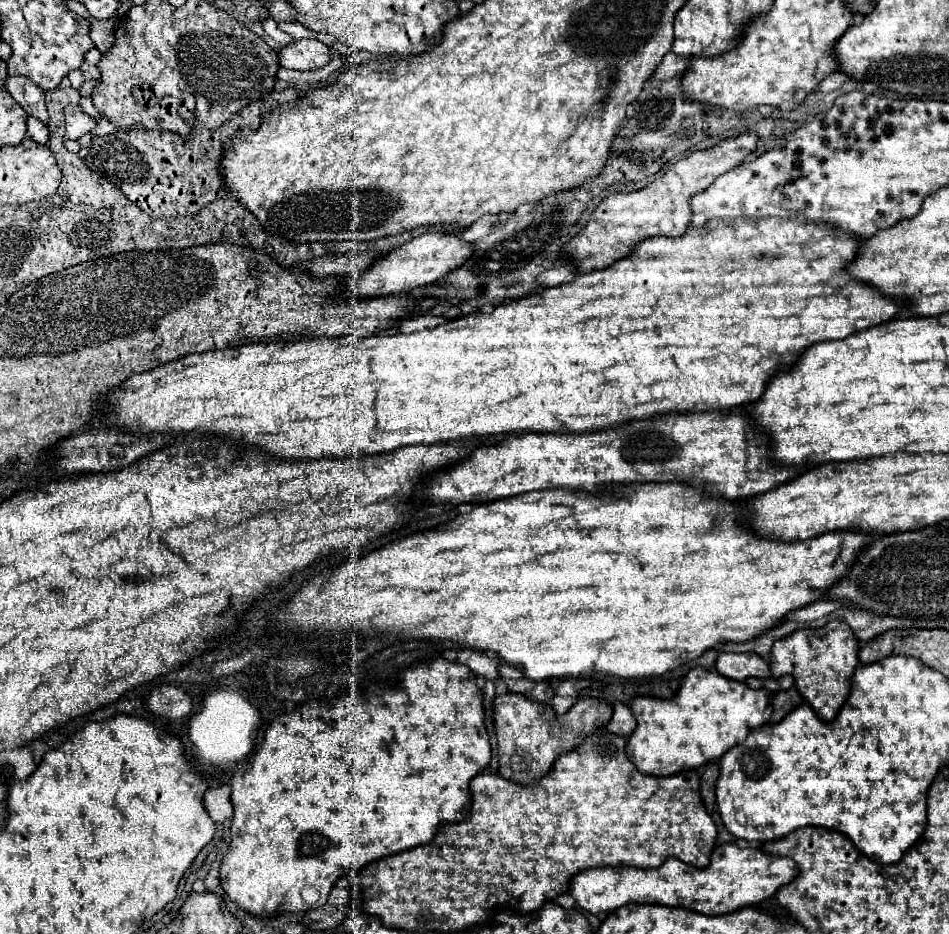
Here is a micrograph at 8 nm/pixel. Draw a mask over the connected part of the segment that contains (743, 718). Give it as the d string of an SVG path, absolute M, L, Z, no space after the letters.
M695 667L683 677L678 693L672 699L635 697L631 701L637 727L627 741L626 753L645 775L677 775L711 763L729 751L729 747L741 745L771 715L769 693L765 689L751 689L703 667Z

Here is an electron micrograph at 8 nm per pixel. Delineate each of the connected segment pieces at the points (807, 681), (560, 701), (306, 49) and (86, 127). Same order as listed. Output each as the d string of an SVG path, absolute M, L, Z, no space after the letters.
M829 621L827 625L823 625L823 627L819 627L819 629L801 629L801 631L791 633L791 635L785 637L785 639L779 639L779 641L773 645L769 667L771 667L771 675L773 675L773 677L781 677L781 675L785 675L785 673L793 675L795 685L797 685L797 689L799 689L799 693L801 693L804 701L815 709L815 713L817 713L823 721L831 721L833 717L837 717L839 709L843 707L845 699L849 697L851 675L853 675L855 667L859 665L857 653L859 653L859 641L855 639L853 631L849 631L849 625L843 623L843 621Z
M555 693L555 697L551 699L551 707L555 709L555 713L557 713L557 715L563 715L563 713L567 713L567 711L569 711L569 707L571 707L575 701L577 701L577 699L575 699L575 697L571 697L571 695L563 697L563 695L557 695L557 693Z
M301 39L285 45L279 51L279 63L285 69L317 69L331 61L331 51L325 43L317 39Z
M65 107L65 125L67 125L67 139L79 139L85 133L91 133L97 127L97 121L83 113L79 107Z

